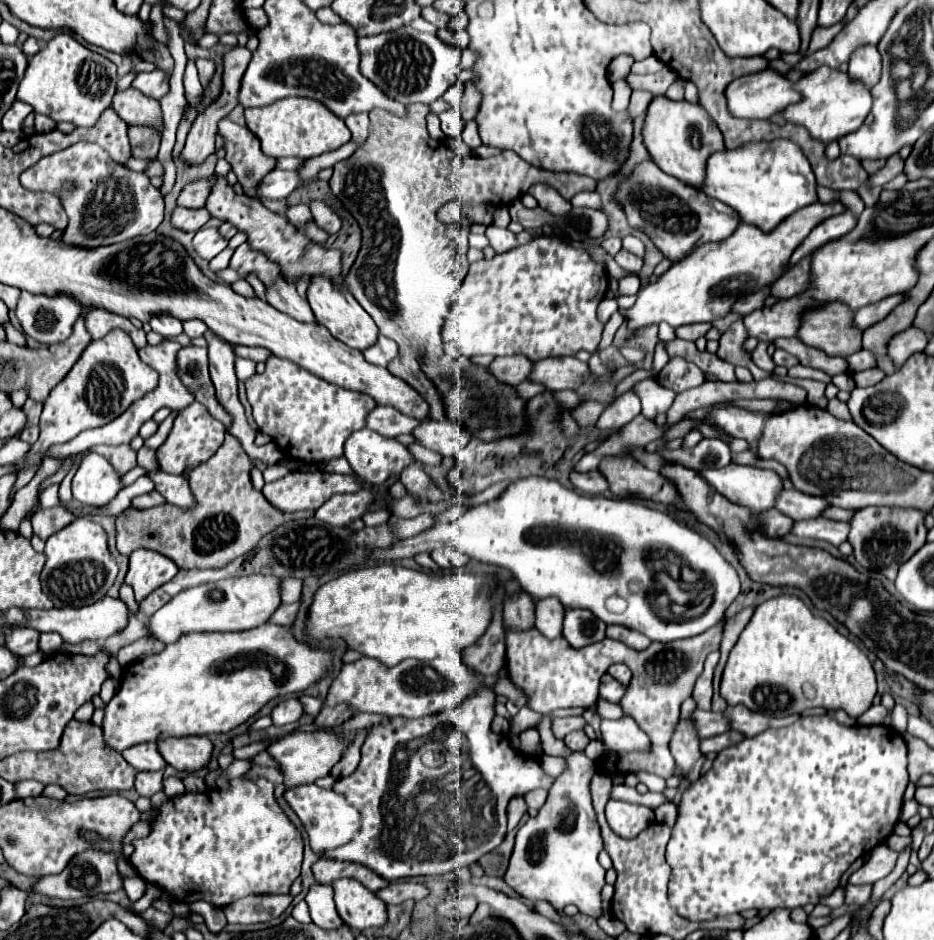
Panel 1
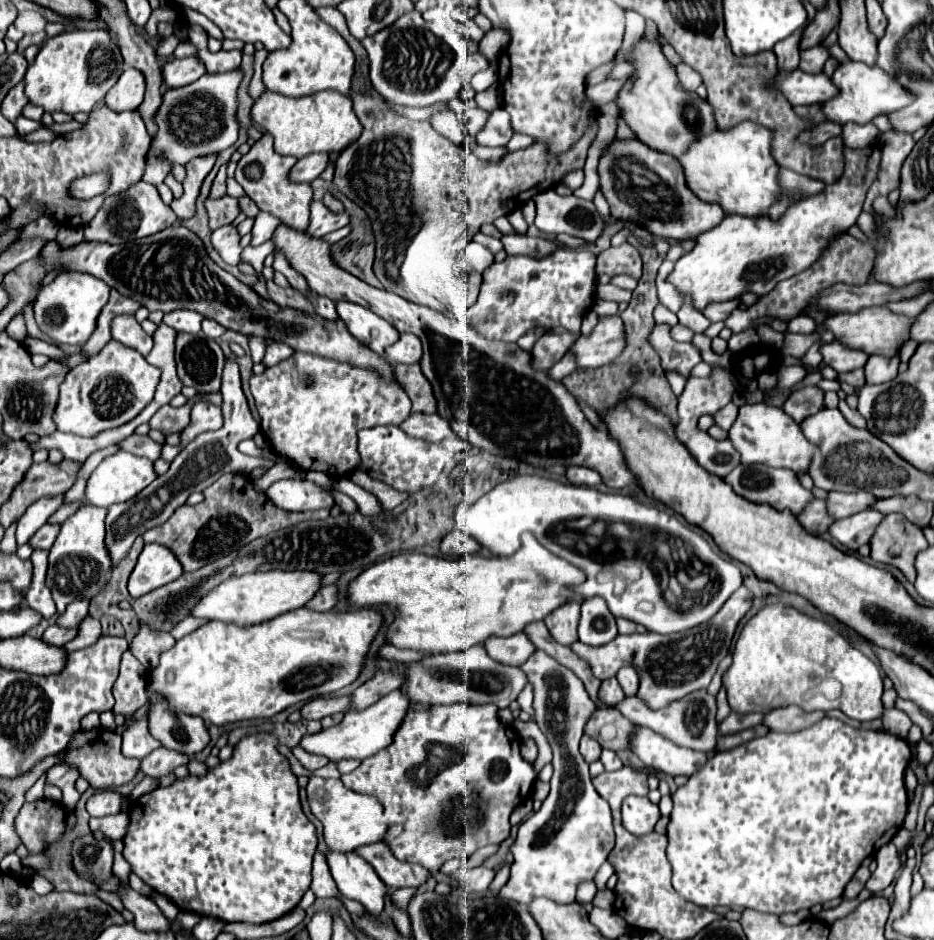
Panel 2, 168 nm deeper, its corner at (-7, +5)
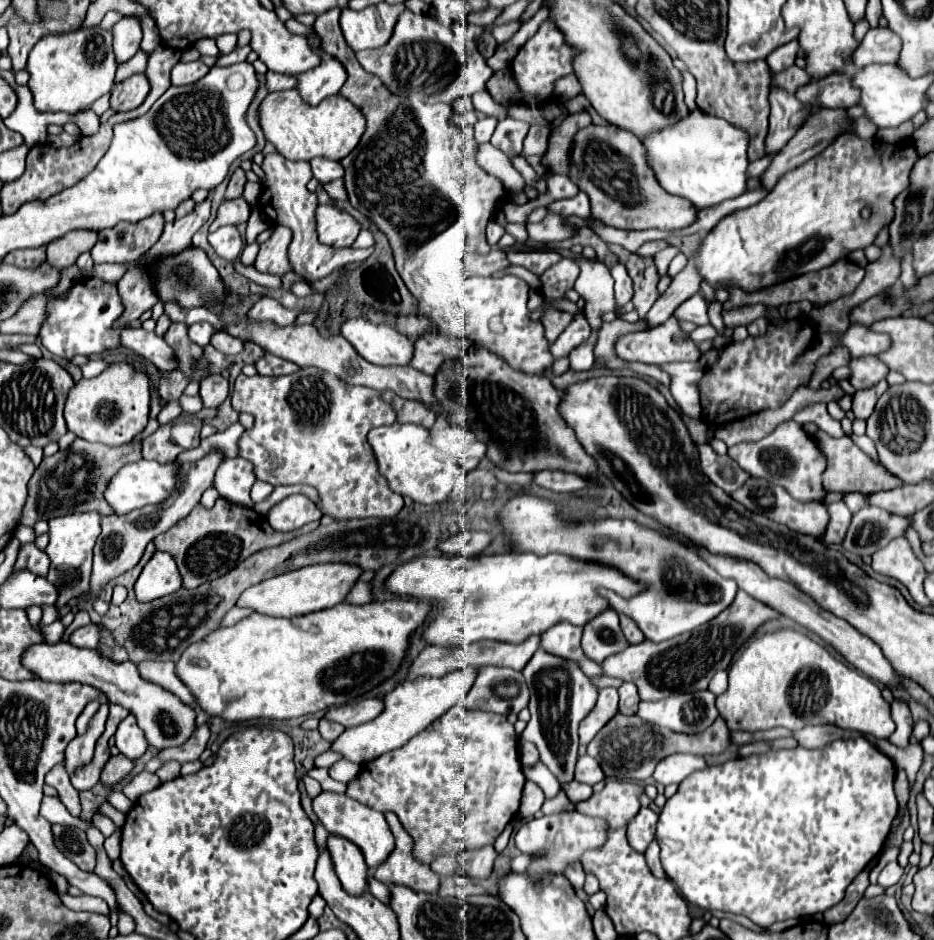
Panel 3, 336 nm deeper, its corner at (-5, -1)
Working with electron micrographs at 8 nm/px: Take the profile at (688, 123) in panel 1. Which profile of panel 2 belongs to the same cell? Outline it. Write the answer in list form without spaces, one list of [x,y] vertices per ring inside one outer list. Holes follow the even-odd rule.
[[[641,40],[625,56],[625,62],[633,66],[633,74],[619,90],[615,102],[619,106],[621,118],[641,142],[671,156],[679,156],[685,152],[689,142],[717,128],[711,106],[707,100],[701,100],[697,94],[687,92],[681,86],[675,66],[671,66],[671,62],[661,52],[661,44]]]

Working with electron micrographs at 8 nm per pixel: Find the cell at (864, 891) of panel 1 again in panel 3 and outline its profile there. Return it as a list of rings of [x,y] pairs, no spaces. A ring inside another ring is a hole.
[[[893,860],[893,862],[889,862],[889,864],[881,870],[877,884],[883,886],[883,888],[889,888],[889,886],[895,886],[901,876],[903,876],[903,868],[897,864],[897,860]]]

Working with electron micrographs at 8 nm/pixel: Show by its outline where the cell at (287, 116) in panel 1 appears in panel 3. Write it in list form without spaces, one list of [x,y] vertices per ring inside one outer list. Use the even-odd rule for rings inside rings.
[[[297,90],[269,92],[261,102],[257,116],[265,138],[287,160],[311,160],[315,156],[341,160],[359,144],[365,132],[363,114],[339,94],[325,98],[319,106],[309,106],[301,100]]]

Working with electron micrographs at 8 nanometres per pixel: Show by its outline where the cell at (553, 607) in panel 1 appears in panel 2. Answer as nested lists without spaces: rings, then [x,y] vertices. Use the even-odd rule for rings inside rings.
[[[567,602],[545,618],[545,626],[549,628],[555,642],[563,646],[571,646],[577,640],[577,622],[579,622],[579,604]]]

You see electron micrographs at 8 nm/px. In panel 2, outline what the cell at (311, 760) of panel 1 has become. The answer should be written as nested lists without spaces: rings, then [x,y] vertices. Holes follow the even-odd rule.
[[[399,688],[393,690],[391,694],[383,696],[381,700],[377,700],[373,706],[359,710],[359,712],[347,712],[343,722],[321,730],[319,734],[311,734],[305,736],[301,740],[301,748],[305,748],[311,754],[321,754],[327,756],[331,762],[339,762],[343,758],[355,758],[355,760],[365,760],[369,756],[373,756],[375,752],[379,752],[381,748],[389,746],[389,742],[393,740],[393,734],[397,732],[397,726],[401,726],[401,722],[405,720],[405,714],[409,712],[411,700],[409,696]]]

